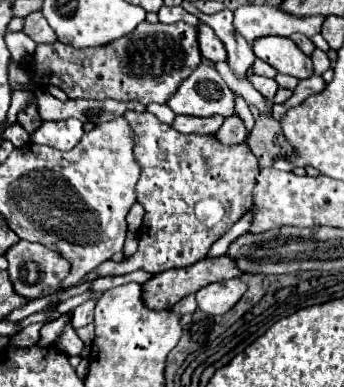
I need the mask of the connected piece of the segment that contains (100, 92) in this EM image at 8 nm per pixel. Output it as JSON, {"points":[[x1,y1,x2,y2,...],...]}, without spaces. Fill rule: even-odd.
{"points":[[141,22,133,34,111,42,105,46,105,50,77,50,69,44,63,42,53,42,53,44,39,44,35,52,35,60,27,64,27,72,31,74,33,82,39,88,47,88,49,84,59,86,69,98,91,98,91,100,137,100,141,104,165,104,171,94,177,92,179,82,183,82,197,64,201,64,201,50,199,50,199,40,197,40,197,28,189,24,149,24]]}

